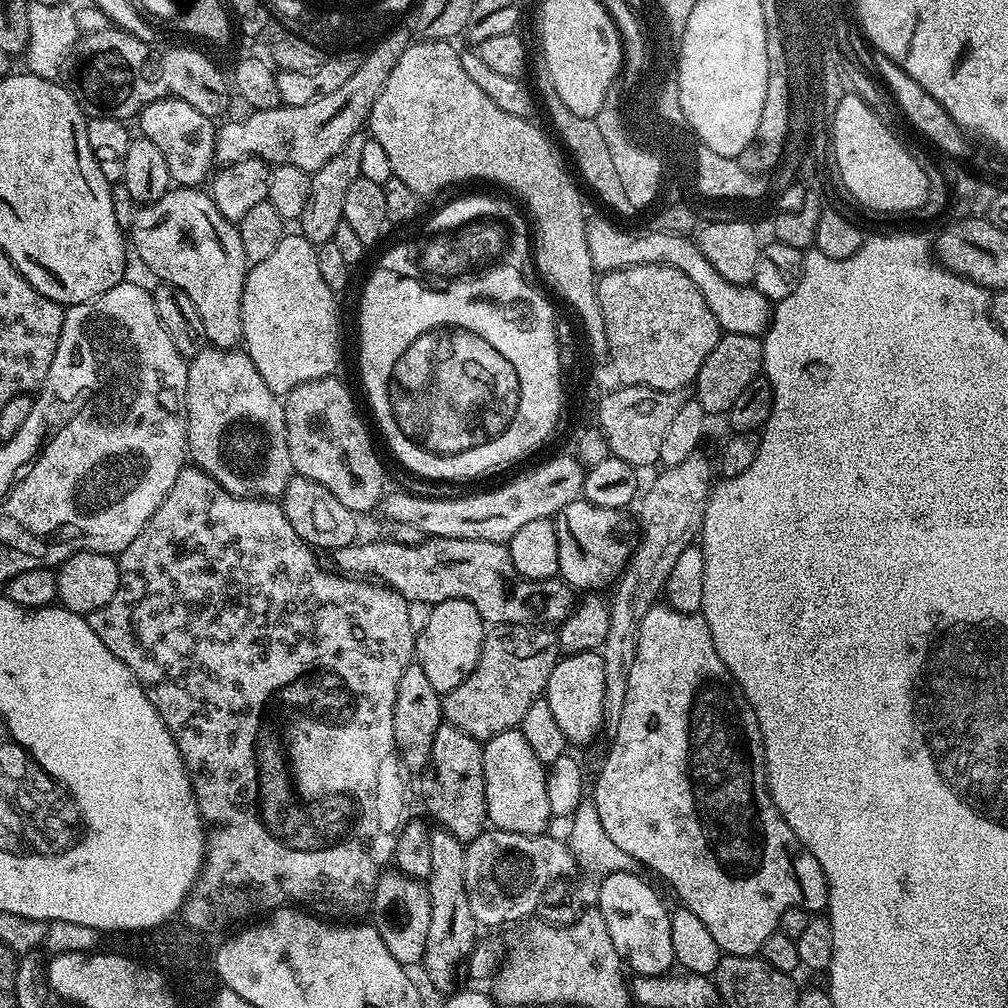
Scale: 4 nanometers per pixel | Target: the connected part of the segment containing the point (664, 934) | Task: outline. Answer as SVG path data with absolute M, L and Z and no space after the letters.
M612 872L599 883L600 893L596 896L600 903L598 911L621 961L638 976L665 975L674 964L674 942L670 942L670 908L636 872Z

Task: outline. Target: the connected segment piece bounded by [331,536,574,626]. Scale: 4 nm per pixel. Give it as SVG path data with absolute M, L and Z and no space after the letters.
M395 538L372 540L369 544L357 542L337 548L331 553L331 567L337 573L353 578L371 578L385 588L392 588L413 605L431 606L447 600L465 600L478 610L478 614L488 626L559 626L574 607L573 589L563 580L521 580L510 562L507 547L485 540L470 538L425 538L421 544L399 544Z

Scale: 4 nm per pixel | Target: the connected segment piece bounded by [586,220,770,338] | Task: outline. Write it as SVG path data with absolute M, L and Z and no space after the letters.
M596 220L587 225L588 259L592 261L593 268L605 273L643 264L666 264L674 270L682 270L686 278L690 278L690 282L698 286L698 294L702 294L706 306L710 306L710 314L714 314L720 329L728 334L763 337L764 331L768 329L770 302L756 288L726 282L714 270L714 266L704 263L704 255L695 239L671 234L661 238L655 231L628 231L617 226L612 220L611 222Z

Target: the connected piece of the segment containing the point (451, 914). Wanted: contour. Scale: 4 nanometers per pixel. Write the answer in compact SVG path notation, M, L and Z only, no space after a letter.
M443 830L432 832L430 838L431 867L430 874L426 879L430 902L430 928L426 936L426 948L422 969L428 975L428 980L436 988L451 989L456 980L456 963L463 961L469 955L470 949L477 943L476 931L478 925L475 918L470 914L470 898L466 898L466 858L464 857L465 845L454 834Z

